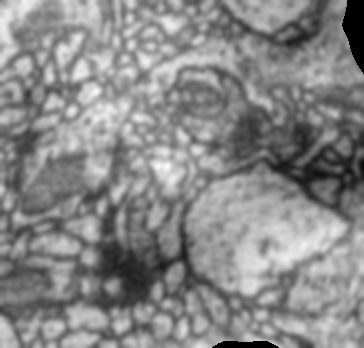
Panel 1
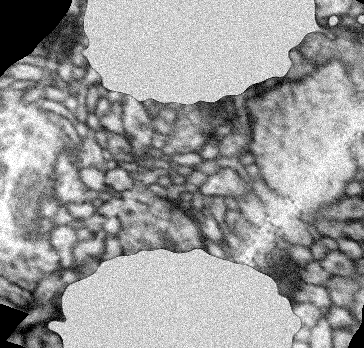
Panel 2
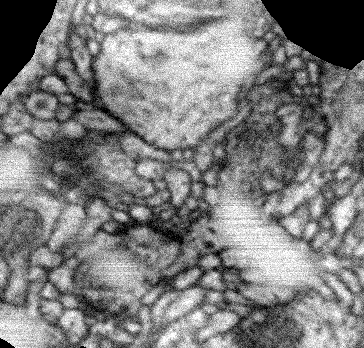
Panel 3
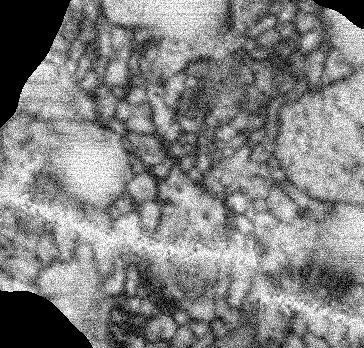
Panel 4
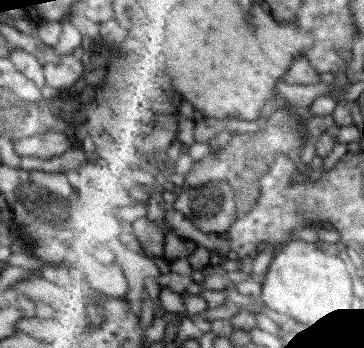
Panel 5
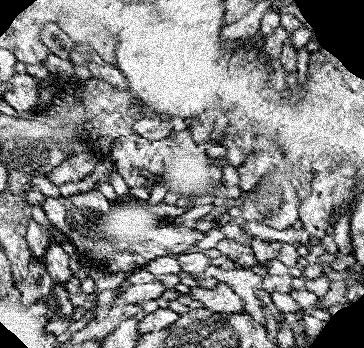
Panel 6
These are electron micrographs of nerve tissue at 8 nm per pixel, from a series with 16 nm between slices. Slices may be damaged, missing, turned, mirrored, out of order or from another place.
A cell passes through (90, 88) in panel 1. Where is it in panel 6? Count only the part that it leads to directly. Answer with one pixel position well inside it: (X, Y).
(193, 263)

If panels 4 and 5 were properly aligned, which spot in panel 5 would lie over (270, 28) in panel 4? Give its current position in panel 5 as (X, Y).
(334, 146)

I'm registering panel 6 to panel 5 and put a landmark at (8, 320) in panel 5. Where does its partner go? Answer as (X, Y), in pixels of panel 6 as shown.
(127, 333)

